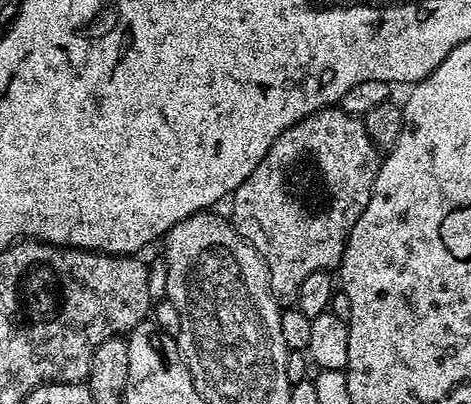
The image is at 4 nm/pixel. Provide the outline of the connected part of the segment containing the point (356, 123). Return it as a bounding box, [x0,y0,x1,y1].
[230,107,381,302]

